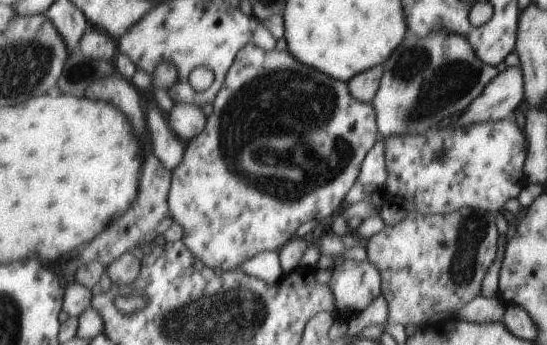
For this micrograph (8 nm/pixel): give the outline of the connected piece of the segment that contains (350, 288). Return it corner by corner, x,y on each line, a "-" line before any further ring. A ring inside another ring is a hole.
347,259
332,272
328,286
334,292
336,312
355,315
382,294
382,274
369,260

